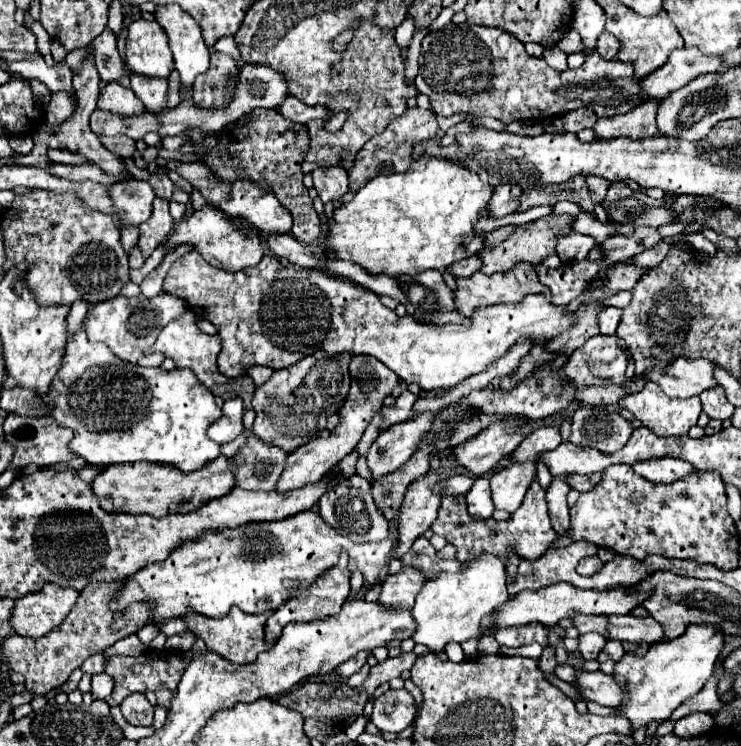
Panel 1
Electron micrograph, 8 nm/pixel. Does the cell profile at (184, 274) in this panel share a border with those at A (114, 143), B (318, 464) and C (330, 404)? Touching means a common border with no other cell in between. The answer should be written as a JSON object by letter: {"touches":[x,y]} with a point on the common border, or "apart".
{"A":"apart","B":{"touches":[381,362]},"C":{"touches":[314,352]}}

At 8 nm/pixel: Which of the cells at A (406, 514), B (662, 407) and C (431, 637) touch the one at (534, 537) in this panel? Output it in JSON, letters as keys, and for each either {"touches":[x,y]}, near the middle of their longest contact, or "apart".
{"A":{"touches":[437,511]},"B":"apart","C":{"touches":[486,551]}}

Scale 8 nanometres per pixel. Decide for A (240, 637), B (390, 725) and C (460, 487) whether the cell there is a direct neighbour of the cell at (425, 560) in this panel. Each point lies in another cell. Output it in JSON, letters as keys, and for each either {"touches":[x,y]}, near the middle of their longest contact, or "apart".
{"A":"apart","B":"apart","C":"apart"}

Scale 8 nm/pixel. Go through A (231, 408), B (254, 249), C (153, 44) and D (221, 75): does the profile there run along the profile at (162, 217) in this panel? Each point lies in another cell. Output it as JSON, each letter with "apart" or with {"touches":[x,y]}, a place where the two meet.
{"A":"apart","B":{"touches":[170,234]},"C":"apart","D":"apart"}

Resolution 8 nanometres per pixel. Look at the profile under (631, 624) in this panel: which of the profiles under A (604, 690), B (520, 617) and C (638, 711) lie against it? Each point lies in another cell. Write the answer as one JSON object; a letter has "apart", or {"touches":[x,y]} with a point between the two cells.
{"A":"apart","B":{"touches":[617,615]},"C":{"touches":[657,641]}}

